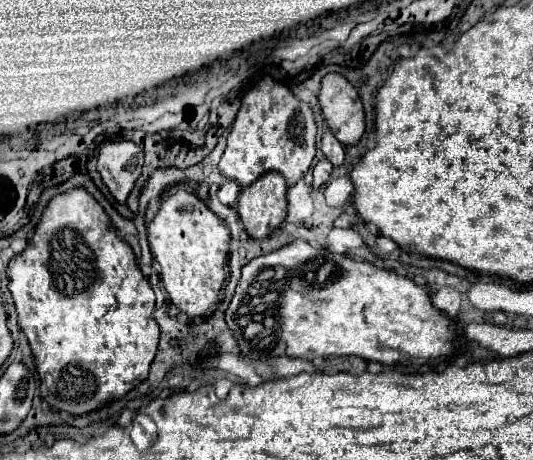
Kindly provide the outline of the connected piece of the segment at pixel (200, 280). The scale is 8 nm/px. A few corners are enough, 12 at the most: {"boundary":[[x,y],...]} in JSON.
{"boundary":[[194,194],[162,196],[146,232],[170,302],[214,312],[228,226]]}

